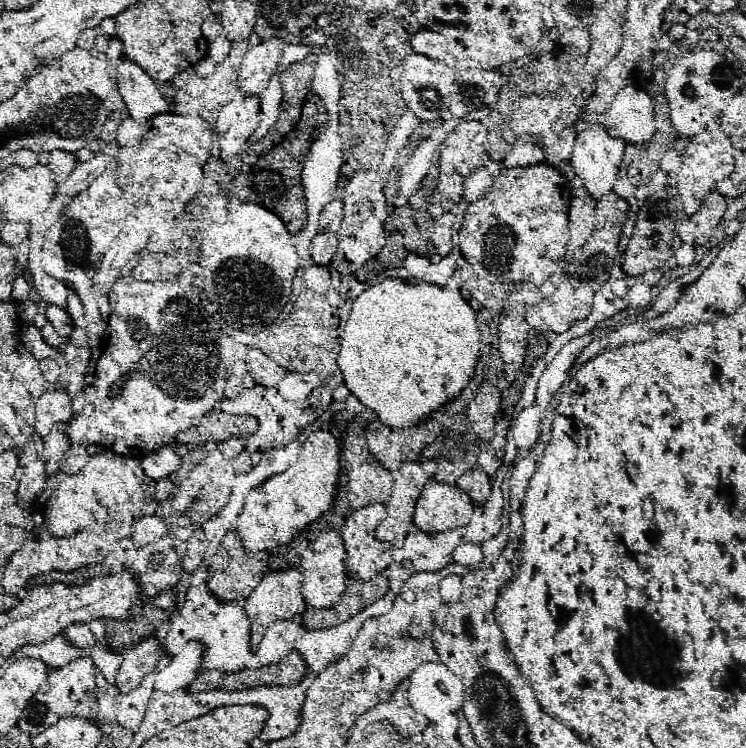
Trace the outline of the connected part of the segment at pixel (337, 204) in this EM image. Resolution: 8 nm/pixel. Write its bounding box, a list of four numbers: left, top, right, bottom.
[320,199,342,233]

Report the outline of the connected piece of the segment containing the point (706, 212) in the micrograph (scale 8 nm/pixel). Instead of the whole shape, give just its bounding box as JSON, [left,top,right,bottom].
[678,191,724,247]

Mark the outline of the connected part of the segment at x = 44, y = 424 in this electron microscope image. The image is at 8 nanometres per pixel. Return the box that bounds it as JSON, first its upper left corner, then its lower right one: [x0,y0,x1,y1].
[34,391,74,437]

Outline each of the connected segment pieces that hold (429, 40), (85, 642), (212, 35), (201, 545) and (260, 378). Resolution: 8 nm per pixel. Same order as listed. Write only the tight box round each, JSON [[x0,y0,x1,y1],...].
[[412,29,446,61],[64,623,94,649],[200,21,224,41],[182,529,208,573],[246,347,284,385]]

